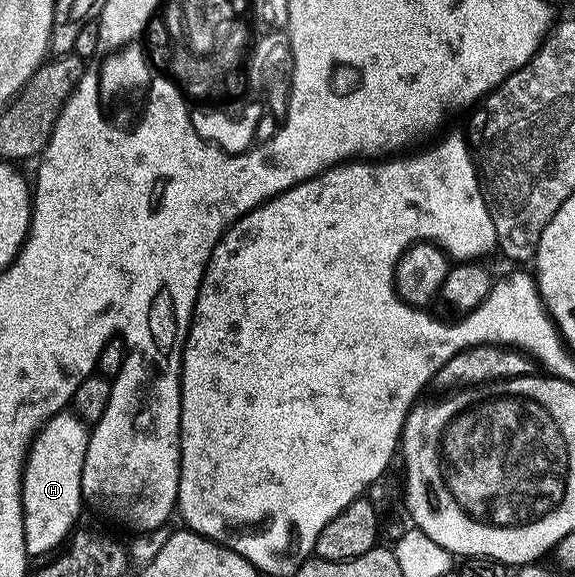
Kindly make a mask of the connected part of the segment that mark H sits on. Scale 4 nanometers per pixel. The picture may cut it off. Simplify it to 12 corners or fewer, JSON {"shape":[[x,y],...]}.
{"shape":[[66,411],[32,445],[21,485],[30,558],[78,528],[90,434]]}

